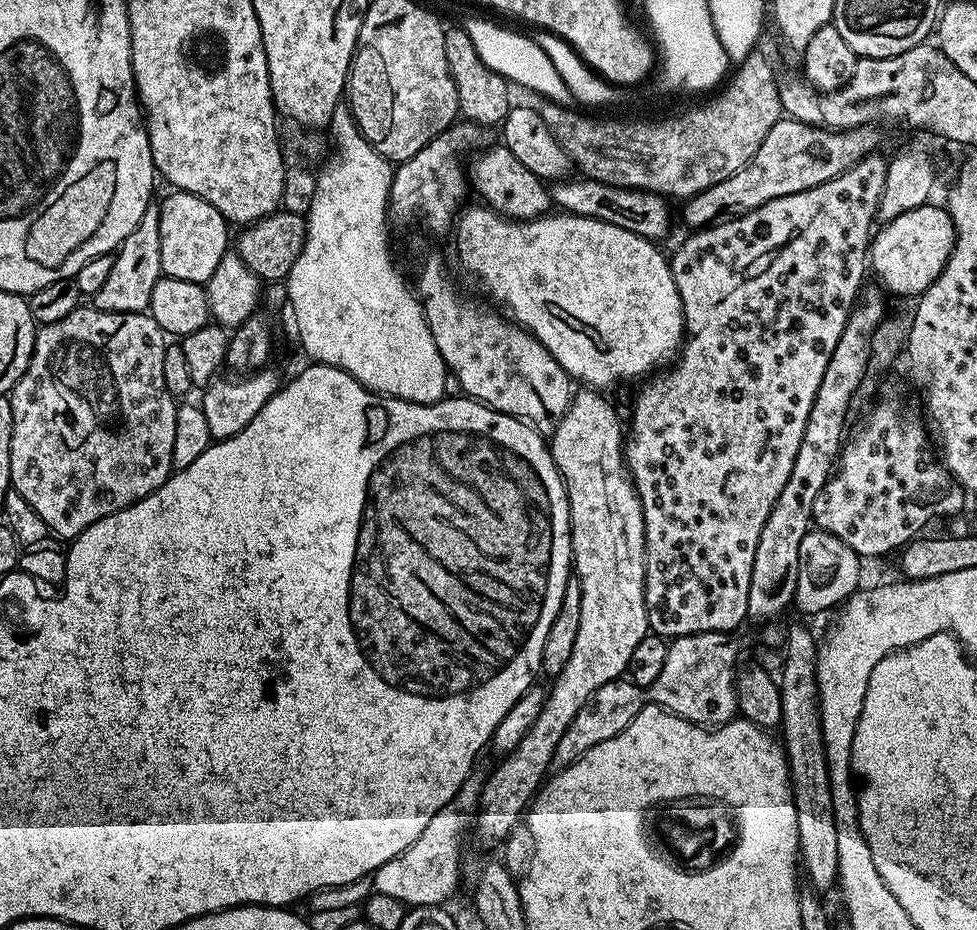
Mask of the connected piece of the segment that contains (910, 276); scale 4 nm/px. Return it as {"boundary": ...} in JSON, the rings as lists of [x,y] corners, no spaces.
{"boundary":[[[929,202],[910,210],[906,214],[898,214],[898,218],[887,221],[884,229],[877,231],[870,241],[870,268],[876,271],[876,276],[881,280],[889,293],[897,292],[900,296],[919,297],[942,274],[946,262],[952,253],[952,247],[956,245],[956,227],[950,218],[947,207],[936,205],[936,202]]]}

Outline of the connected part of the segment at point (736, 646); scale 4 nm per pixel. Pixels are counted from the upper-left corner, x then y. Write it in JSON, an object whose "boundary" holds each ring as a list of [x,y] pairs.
{"boundary":[[[702,631],[673,637],[662,672],[648,689],[649,699],[692,723],[719,726],[735,717],[739,704],[735,677],[738,672],[740,642],[735,633]]]}

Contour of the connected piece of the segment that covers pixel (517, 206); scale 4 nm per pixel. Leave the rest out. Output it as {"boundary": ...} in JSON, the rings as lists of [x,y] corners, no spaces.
{"boundary":[[[503,146],[491,148],[485,147],[479,154],[473,155],[472,172],[470,168],[470,188],[481,196],[483,203],[491,208],[494,212],[499,212],[501,216],[506,216],[510,220],[534,220],[538,216],[542,216],[553,211],[552,193],[549,185],[541,180],[538,174],[534,174],[534,170],[522,166],[522,161],[514,158],[514,154],[510,154],[510,150]]]}

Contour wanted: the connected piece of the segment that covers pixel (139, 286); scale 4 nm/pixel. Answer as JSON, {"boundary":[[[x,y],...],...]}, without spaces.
{"boundary":[[[150,206],[146,214],[126,234],[112,256],[110,275],[102,285],[102,290],[94,298],[95,307],[103,312],[143,312],[150,302],[150,294],[154,291],[154,282],[158,282],[162,275],[162,242],[160,241],[160,210]]]}

